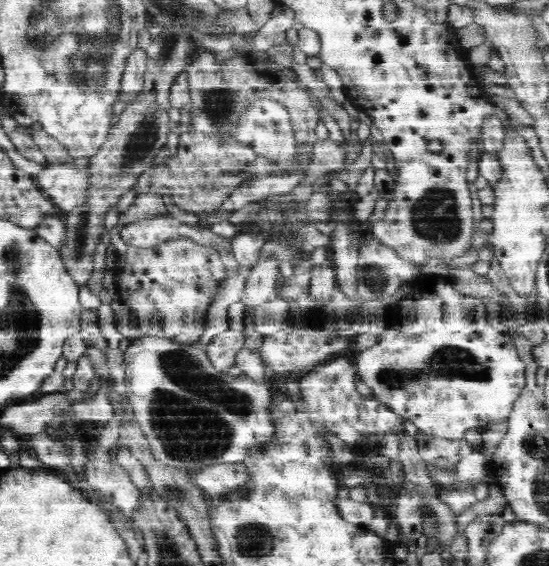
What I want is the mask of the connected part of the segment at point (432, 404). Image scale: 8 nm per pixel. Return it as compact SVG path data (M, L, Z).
M439 283L433 289L427 291L419 291L413 297L403 298L399 301L398 305L394 308L394 314L397 317L396 325L391 329L377 333L377 343L369 346L365 351L359 355L359 361L355 361L355 365L359 363L359 381L363 385L367 385L371 389L373 399L377 399L379 403L391 407L397 415L401 417L409 417L417 428L425 430L427 433L437 434L437 436L453 439L461 439L465 432L472 427L483 427L488 423L501 423L509 413L509 405L511 401L515 401L517 396L525 385L527 385L527 377L525 377L525 363L519 357L519 351L513 343L513 339L509 337L509 332L499 331L497 327L493 329L491 321L489 321L489 313L487 307L483 303L483 299L473 299L473 297L463 297L459 295L450 283Z

